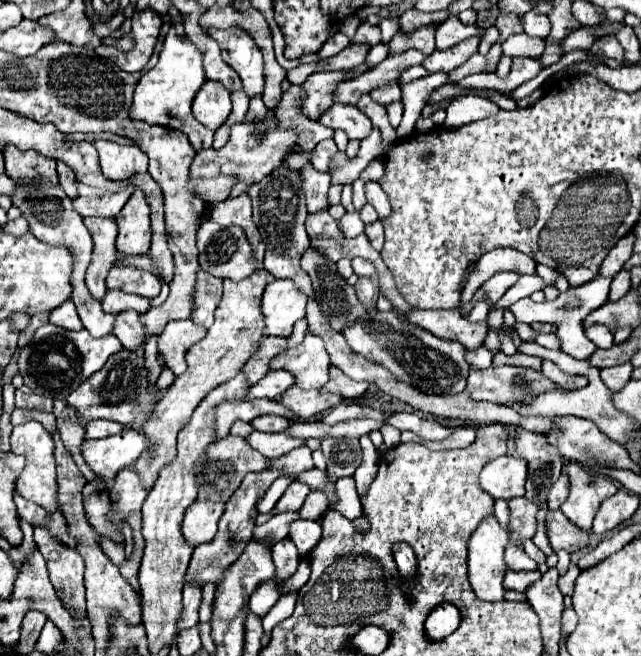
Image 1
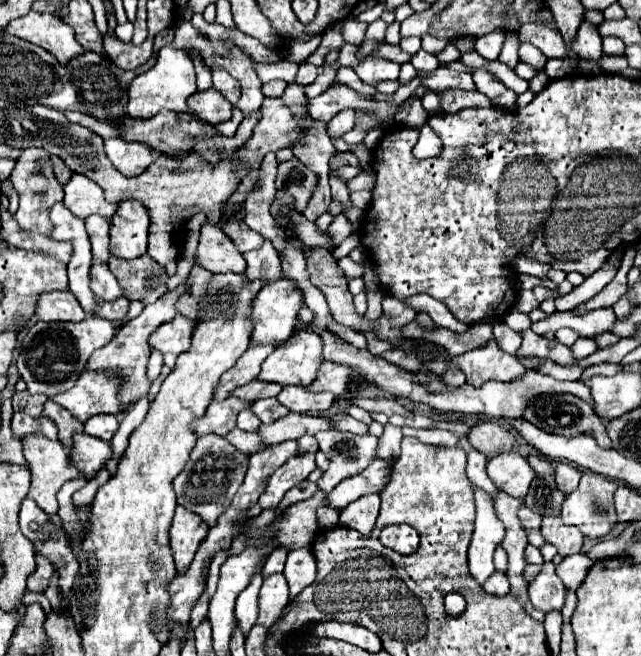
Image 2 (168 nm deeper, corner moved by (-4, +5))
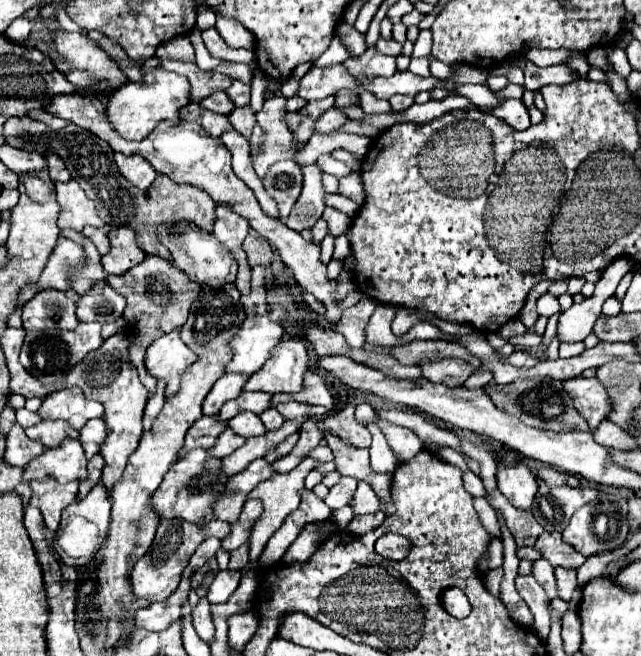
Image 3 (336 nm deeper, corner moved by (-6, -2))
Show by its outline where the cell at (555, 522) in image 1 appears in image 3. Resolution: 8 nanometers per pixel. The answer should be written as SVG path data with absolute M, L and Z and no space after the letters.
M542 532L536 540L536 548L542 550L542 556L556 568L580 568L586 562L586 556L574 546L568 546L562 540L560 532Z

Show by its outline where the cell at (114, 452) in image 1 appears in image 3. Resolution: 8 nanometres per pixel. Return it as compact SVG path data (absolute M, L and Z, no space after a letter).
M66 438L62 446L48 450L46 454L40 454L30 464L26 464L26 480L42 480L46 476L56 478L60 484L72 482L72 480L86 480L88 478L88 460L82 450L82 444L78 440Z

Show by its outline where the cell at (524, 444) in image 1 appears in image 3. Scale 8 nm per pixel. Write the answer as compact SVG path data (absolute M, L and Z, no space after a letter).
M538 480L538 492L534 498L532 514L534 518L544 526L544 530L558 530L562 532L572 514L586 502L594 500L598 496L598 490L594 488L550 488L544 480Z

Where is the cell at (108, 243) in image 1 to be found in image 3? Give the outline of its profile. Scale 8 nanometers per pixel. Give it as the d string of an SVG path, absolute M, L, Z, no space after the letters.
M86 226L86 228L82 230L82 234L84 234L90 242L94 242L94 246L98 248L98 252L100 252L102 256L104 256L104 254L108 254L110 242L108 242L106 230L100 230L100 228L94 228L94 226Z

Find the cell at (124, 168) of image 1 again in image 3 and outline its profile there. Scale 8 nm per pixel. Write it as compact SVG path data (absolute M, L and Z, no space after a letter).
M116 152L114 154L114 160L116 160L116 166L118 166L118 170L124 174L124 178L130 182L130 184L134 184L136 188L142 188L142 190L146 190L152 182L154 182L154 178L158 176L158 172L150 166L150 162L146 160L146 158L142 158L142 156L124 156L124 154L120 154L120 152Z

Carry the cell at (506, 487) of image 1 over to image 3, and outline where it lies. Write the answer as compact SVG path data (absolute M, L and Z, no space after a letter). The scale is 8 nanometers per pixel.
M518 464L518 466L500 468L496 480L498 480L498 490L510 500L512 506L520 510L530 510L534 494L538 490L538 482L528 466Z

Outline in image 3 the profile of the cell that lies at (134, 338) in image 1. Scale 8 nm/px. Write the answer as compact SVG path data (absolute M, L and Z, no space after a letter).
M102 282L102 286L94 286L90 294L80 296L76 306L80 322L106 324L106 322L116 322L122 316L126 300L118 296L106 282Z

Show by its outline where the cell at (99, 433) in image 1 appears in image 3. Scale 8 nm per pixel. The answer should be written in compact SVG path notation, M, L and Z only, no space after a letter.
M94 418L90 420L82 430L80 430L80 438L78 438L86 450L86 458L92 458L94 454L100 452L104 440L106 440L106 424L102 418Z

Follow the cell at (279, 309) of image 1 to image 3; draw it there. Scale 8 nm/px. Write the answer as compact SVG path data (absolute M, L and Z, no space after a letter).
M268 312L262 316L248 316L232 340L234 358L230 360L226 372L244 372L250 376L260 370L270 358L270 350L280 342L282 334L282 322L272 320Z

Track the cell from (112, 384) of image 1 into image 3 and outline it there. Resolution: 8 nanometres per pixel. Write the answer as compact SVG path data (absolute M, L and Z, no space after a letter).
M64 388L64 390L50 394L40 406L38 414L44 420L62 418L70 422L70 426L76 426L76 430L80 430L88 420L102 418L104 406L100 402L88 400L78 388Z

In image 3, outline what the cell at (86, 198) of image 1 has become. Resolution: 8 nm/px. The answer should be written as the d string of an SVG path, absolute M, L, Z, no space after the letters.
M76 180L56 184L56 198L62 208L58 218L60 228L72 228L82 232L84 226L98 226L98 228L106 226L106 222L98 216L94 202L86 196L86 192L78 186Z

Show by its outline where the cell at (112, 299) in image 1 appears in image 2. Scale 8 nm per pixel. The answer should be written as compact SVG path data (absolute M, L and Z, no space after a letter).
M96 257L92 259L92 271L90 271L90 287L94 295L102 301L114 301L122 295L122 289L116 281L116 277L110 273L106 263L96 263Z

